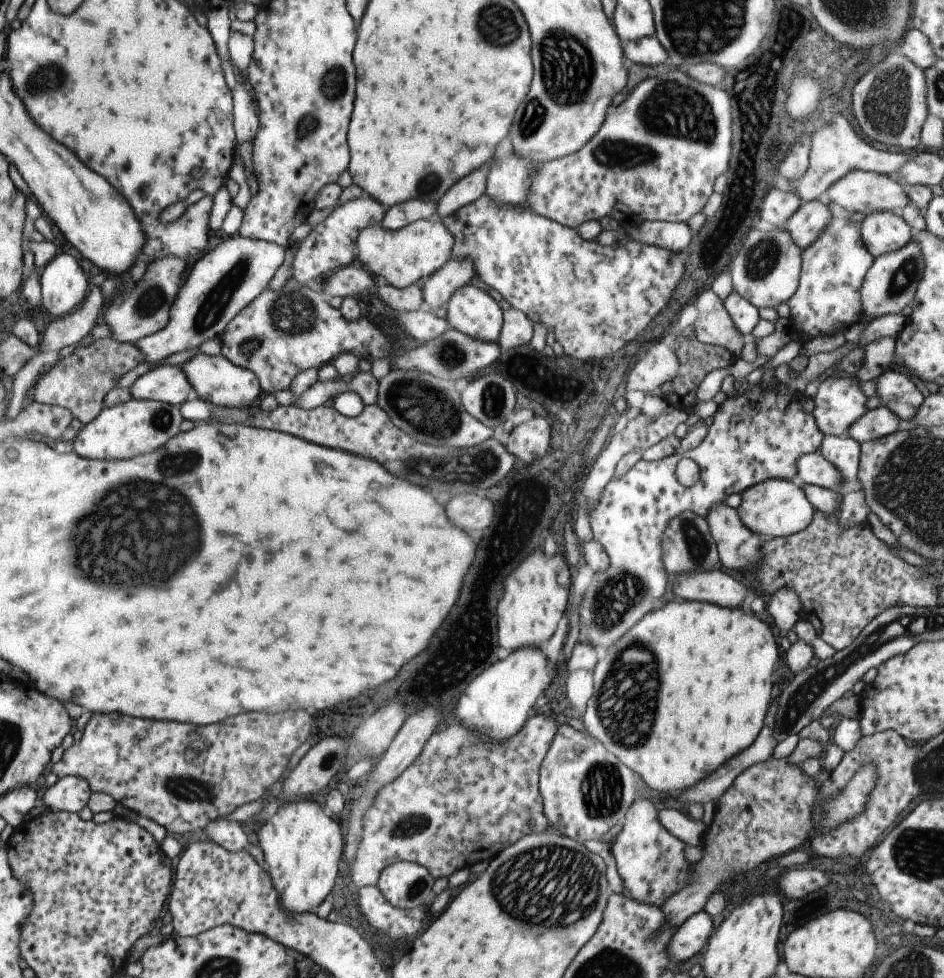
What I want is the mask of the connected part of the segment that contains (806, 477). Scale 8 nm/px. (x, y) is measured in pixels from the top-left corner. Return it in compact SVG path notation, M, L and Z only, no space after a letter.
M818 451L797 459L795 479L800 484L815 485L838 494L842 486L839 471L831 466Z

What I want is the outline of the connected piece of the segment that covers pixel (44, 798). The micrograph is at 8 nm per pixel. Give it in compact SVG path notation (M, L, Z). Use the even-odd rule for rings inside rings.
M65 775L59 777L52 786L44 788L38 802L50 811L78 813L88 803L90 794L87 780Z

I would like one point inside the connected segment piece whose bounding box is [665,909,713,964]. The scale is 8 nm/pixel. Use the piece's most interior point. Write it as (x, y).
(689, 938)

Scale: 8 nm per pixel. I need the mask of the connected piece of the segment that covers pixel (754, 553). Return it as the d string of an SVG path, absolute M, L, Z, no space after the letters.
M717 503L711 506L704 519L708 524L710 535L715 541L720 567L733 575L737 572L742 574L743 571L756 570L758 564L762 561L758 548L762 537L743 526L734 508L729 507L726 503Z

